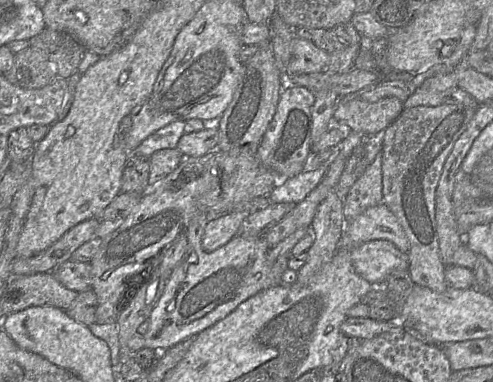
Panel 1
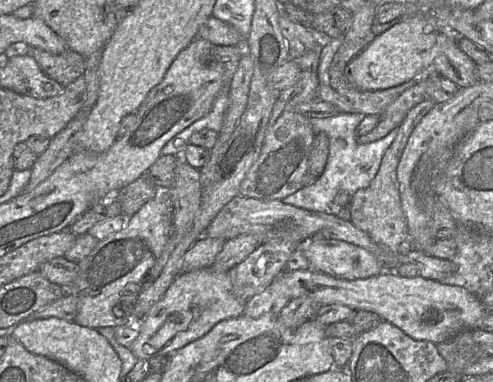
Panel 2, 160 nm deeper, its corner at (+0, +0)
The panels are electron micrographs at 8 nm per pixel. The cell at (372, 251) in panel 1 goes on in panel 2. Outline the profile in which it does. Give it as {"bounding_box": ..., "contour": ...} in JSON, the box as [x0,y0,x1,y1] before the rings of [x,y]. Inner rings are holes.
{"bounding_box":[301,238,383,279],"contour":[[[331,238],[301,242],[310,269],[339,279],[364,279],[383,272],[377,258],[366,249]]]}

